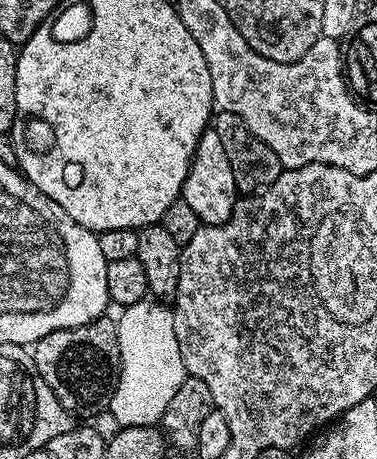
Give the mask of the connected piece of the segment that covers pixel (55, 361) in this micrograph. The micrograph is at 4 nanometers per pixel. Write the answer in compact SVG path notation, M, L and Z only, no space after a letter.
M104 314L85 326L45 334L33 346L37 374L45 378L45 386L57 394L72 417L97 415L110 405L115 393L119 381L119 326L109 317Z

